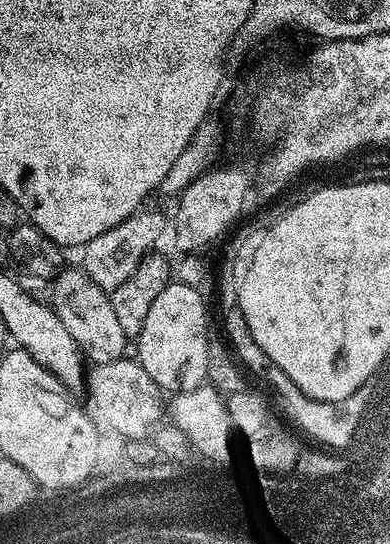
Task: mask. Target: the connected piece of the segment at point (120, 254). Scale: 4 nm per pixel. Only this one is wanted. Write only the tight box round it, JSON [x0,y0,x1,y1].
[82,210,163,293]

